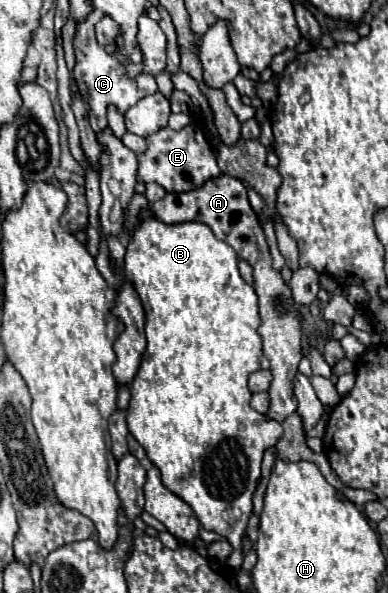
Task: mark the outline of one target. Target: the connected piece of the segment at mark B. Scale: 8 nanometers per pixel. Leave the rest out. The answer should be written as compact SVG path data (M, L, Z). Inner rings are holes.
M150 217L150 219L144 219L128 247L126 247L126 255L124 255L124 275L128 281L134 283L140 299L142 299L142 305L144 305L144 311L146 311L146 339L148 339L148 347L142 355L142 363L140 363L140 369L130 385L130 391L132 391L132 399L130 399L130 407L128 407L128 431L136 437L136 441L144 447L148 459L160 469L162 473L162 483L174 493L178 495L180 499L184 499L196 513L198 521L202 523L204 529L208 531L214 531L214 533L220 533L224 535L232 547L234 547L234 555L230 555L230 563L240 563L242 561L242 551L240 551L240 541L242 541L242 535L246 531L246 525L248 525L248 519L250 519L250 513L252 513L252 495L254 495L254 489L256 489L256 483L260 479L260 461L262 461L262 455L264 451L274 445L278 441L278 437L282 437L282 425L258 411L254 411L250 407L250 389L248 389L248 377L250 373L258 371L260 369L260 355L262 355L262 339L258 335L258 325L260 325L260 317L258 317L258 297L256 297L256 291L252 285L246 285L244 279L240 277L240 271L238 271L238 257L234 253L234 249L226 243L226 241L220 241L214 237L212 229L204 223L182 223L182 225L164 225L162 221Z

